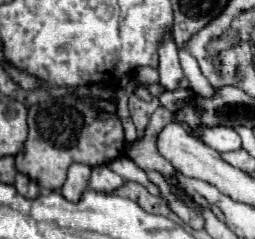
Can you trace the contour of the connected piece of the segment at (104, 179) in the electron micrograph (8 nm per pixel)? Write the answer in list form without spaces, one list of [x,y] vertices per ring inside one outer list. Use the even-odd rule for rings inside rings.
[[[106,164],[92,166],[92,174],[90,174],[90,182],[88,182],[88,186],[92,190],[98,190],[98,192],[114,192],[122,184],[124,184],[124,180],[116,172],[112,172]]]

